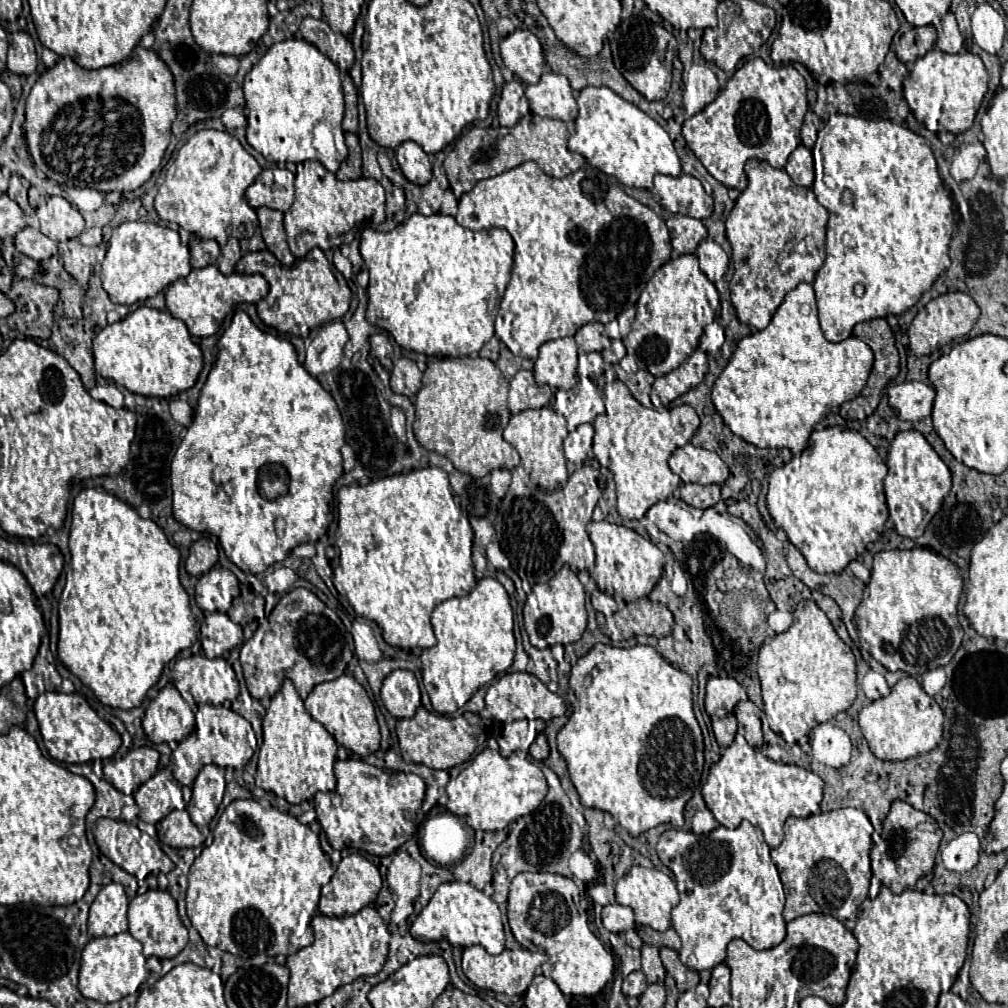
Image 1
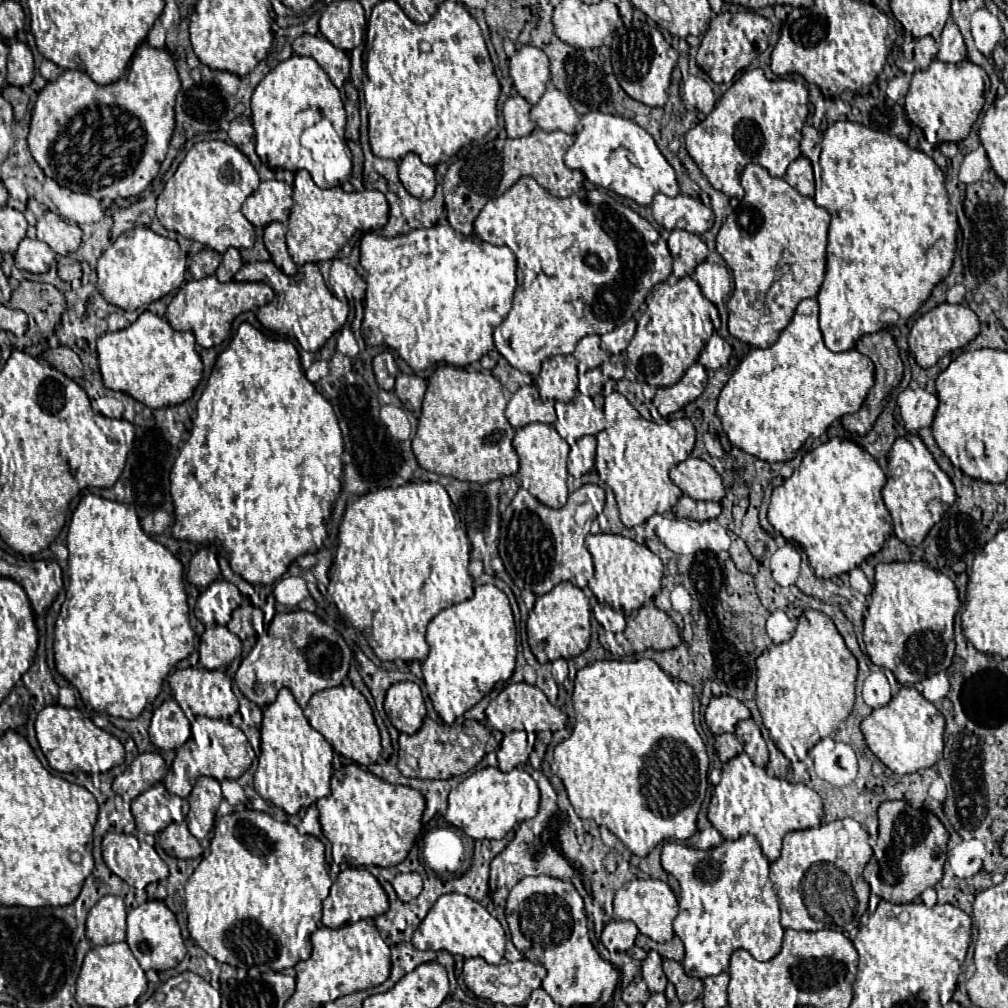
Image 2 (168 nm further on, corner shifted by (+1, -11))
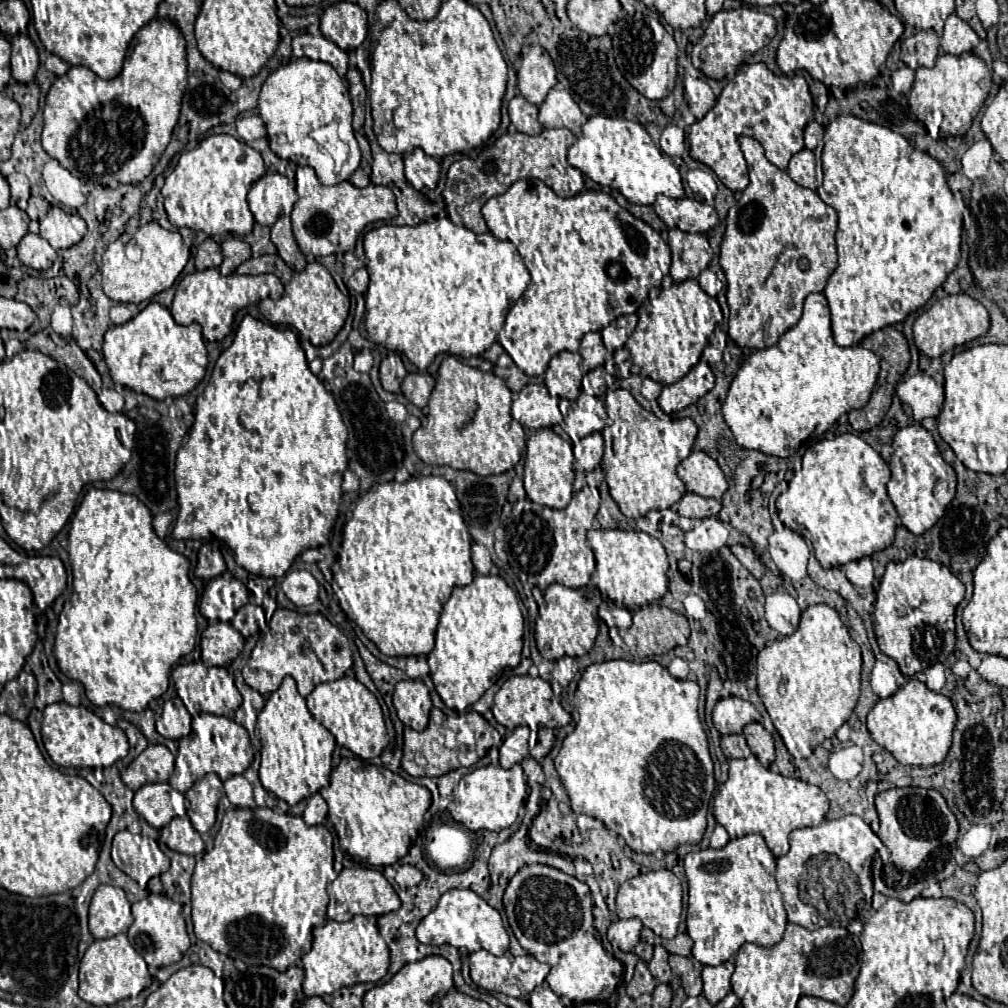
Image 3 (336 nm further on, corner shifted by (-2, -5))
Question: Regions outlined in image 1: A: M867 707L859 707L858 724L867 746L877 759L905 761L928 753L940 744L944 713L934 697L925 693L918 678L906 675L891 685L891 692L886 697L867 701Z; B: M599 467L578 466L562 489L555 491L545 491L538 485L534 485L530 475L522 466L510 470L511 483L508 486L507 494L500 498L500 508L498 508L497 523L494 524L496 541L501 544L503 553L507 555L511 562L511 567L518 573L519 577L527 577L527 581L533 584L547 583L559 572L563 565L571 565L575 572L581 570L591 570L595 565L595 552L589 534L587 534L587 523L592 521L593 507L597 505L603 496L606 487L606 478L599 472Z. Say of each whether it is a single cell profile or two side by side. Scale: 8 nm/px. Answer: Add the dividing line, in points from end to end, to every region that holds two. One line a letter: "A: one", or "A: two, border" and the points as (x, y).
A: one
B: one

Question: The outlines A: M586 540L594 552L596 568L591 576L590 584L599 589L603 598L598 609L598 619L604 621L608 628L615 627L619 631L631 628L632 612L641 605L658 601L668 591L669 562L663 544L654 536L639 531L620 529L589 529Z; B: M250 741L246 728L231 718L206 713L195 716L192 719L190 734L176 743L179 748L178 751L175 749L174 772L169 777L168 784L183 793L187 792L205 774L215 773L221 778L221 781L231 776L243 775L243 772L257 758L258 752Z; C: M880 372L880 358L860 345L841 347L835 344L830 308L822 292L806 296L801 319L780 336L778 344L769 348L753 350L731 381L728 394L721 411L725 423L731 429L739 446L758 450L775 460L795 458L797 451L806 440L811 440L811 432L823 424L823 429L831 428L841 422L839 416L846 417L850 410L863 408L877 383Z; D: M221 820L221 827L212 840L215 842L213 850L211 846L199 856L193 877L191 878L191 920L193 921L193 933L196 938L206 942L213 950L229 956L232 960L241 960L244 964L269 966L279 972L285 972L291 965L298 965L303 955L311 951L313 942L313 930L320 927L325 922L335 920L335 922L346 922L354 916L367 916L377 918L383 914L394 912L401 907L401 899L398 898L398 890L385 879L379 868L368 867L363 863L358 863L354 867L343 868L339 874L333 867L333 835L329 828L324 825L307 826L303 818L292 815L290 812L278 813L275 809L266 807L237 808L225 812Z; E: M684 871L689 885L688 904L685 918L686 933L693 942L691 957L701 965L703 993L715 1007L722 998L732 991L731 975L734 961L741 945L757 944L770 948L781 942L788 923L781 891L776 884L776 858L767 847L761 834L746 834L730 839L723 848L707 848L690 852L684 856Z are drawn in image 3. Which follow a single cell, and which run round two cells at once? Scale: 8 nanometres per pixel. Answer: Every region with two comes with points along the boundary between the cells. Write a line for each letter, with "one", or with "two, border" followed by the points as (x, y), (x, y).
A: two, border (603, 599), (610, 599), (616, 604), (623, 605), (631, 613)
B: one
C: one
D: two, border (338, 874), (327, 886), (329, 897), (325, 914), (328, 918)
E: two, border (732, 960), (723, 961), (717, 965), (704, 965), (701, 967)

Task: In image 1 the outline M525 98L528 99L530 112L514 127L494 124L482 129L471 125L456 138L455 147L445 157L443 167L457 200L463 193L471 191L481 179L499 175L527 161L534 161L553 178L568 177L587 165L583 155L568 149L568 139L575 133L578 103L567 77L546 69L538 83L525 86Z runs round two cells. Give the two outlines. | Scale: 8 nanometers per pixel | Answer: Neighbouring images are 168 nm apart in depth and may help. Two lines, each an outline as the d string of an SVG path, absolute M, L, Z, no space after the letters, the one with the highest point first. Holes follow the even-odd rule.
M546 69L536 84L525 86L530 112L541 117L574 121L578 115L576 93L572 92L567 77Z
M533 112L524 115L510 128L494 124L482 129L471 125L456 138L455 147L452 147L443 161L449 186L458 200L463 193L471 191L481 179L499 175L527 161L534 161L541 170L553 178L568 177L587 165L583 155L568 149L568 139L574 133L574 121L550 119Z

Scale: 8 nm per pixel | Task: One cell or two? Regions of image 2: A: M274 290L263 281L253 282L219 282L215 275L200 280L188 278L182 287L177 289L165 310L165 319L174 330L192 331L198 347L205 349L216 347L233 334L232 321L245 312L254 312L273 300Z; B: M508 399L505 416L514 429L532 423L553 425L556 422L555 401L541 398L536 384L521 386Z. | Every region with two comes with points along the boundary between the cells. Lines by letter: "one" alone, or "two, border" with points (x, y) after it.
A: one
B: one

